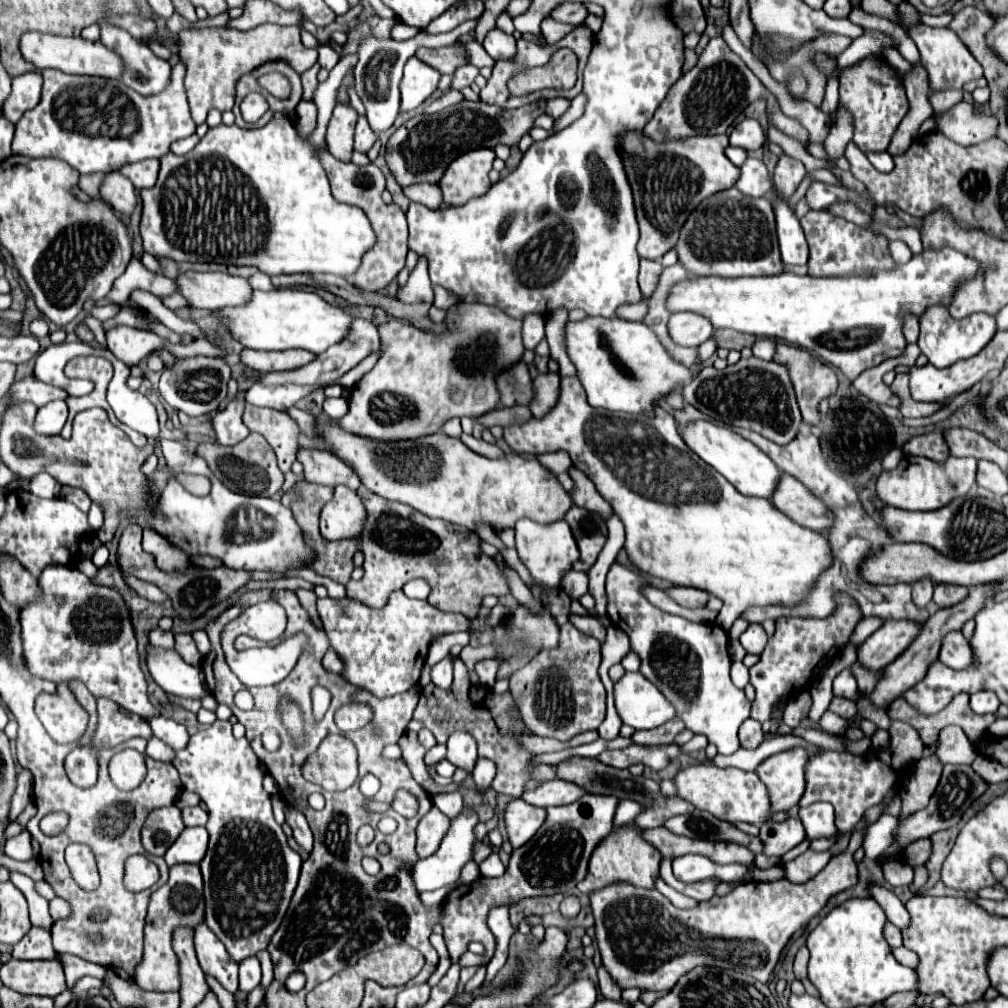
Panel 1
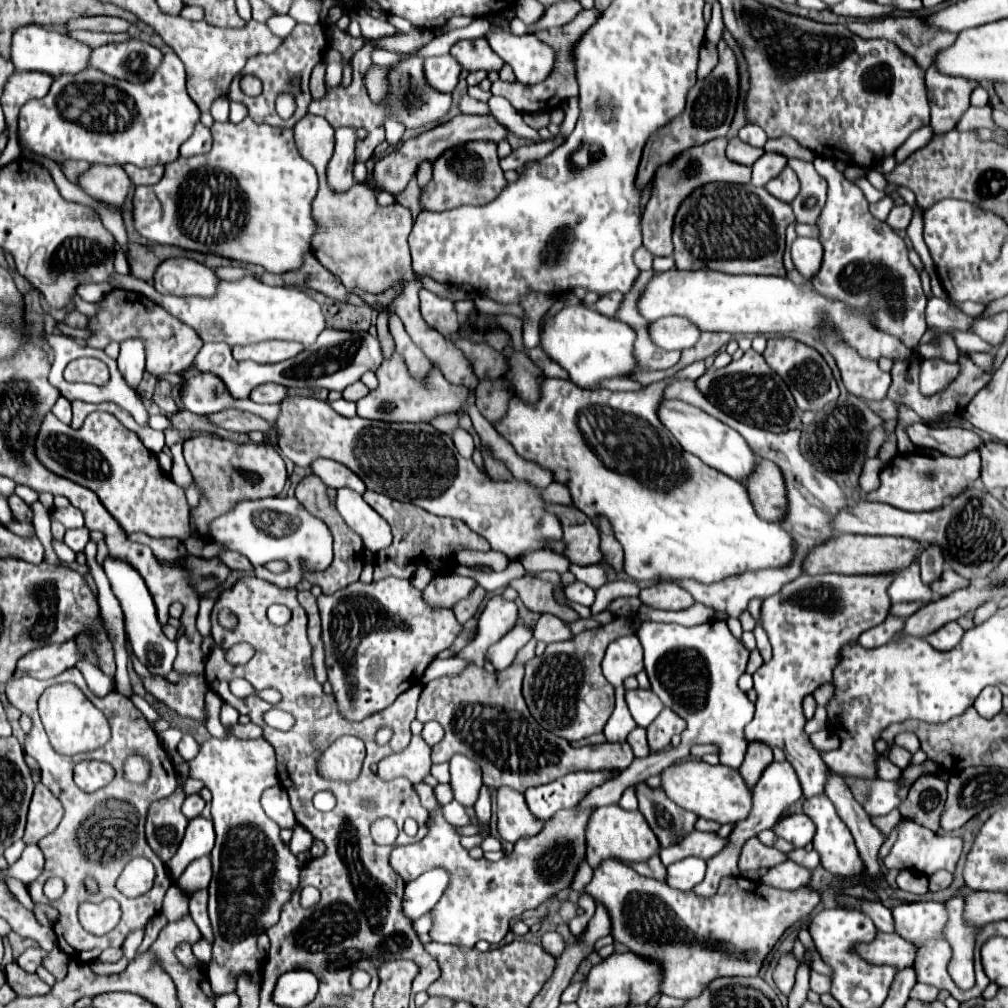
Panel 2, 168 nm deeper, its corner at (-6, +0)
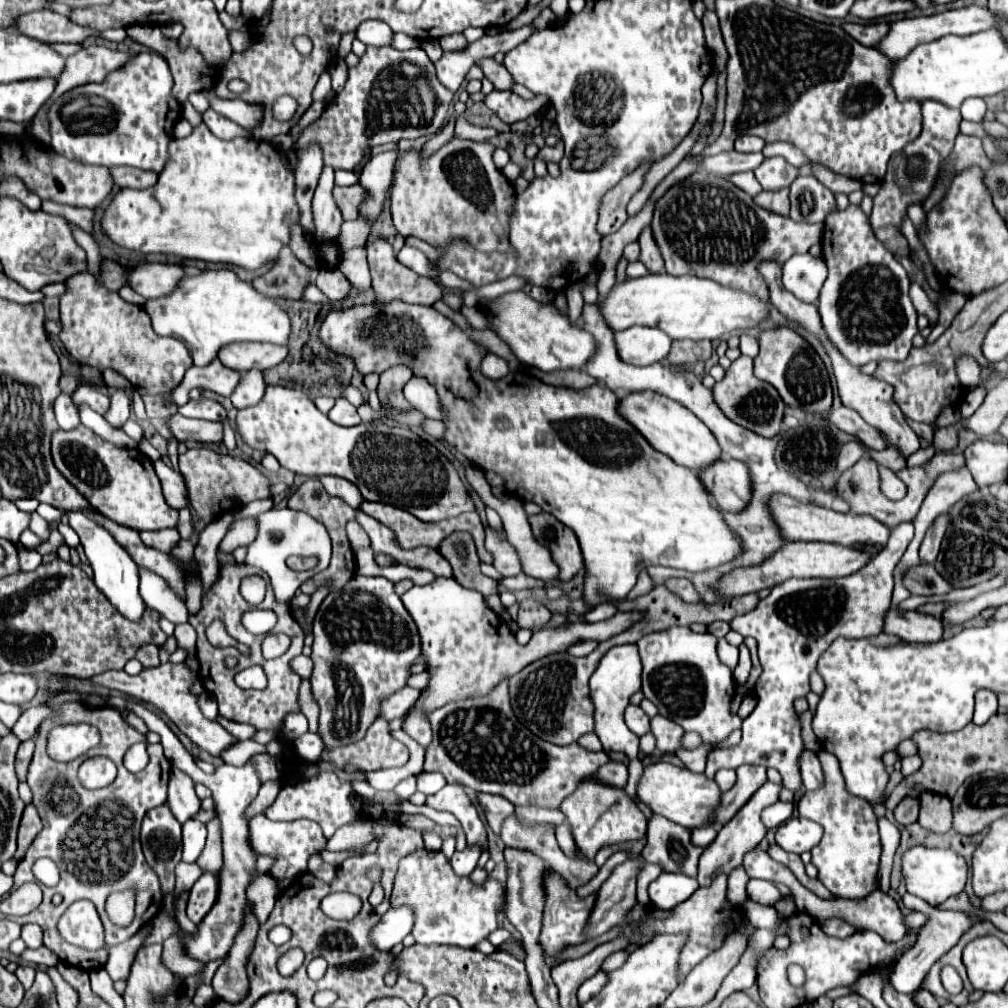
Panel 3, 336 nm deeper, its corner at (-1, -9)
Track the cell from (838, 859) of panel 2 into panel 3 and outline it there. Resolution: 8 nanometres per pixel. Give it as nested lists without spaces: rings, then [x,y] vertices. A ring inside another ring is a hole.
[[[818,751],[824,785],[816,791],[806,791],[798,801],[798,813],[824,827],[822,841],[812,849],[812,863],[818,869],[820,883],[834,895],[844,899],[862,899],[876,891],[880,865],[880,837],[876,815],[862,797],[846,791],[838,759],[828,751]]]

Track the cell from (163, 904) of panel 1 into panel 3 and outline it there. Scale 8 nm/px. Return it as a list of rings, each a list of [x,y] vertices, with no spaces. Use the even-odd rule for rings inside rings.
[[[212,817],[206,823],[206,827],[208,827],[208,841],[196,863],[204,871],[220,871],[222,869],[222,837],[220,837],[220,833],[222,831],[220,831],[218,817]]]

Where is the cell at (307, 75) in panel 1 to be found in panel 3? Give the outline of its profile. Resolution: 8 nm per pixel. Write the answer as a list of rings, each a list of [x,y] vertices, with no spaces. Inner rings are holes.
[[[368,47],[358,67],[349,69],[346,87],[336,93],[326,103],[322,115],[302,131],[296,147],[316,143],[324,153],[324,165],[352,171],[370,155],[374,145],[434,135],[448,119],[452,95],[454,93],[438,81],[436,67],[422,47],[408,51]]]

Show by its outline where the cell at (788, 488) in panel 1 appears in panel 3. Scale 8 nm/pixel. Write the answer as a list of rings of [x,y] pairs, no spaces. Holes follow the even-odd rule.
[[[718,459],[698,471],[698,477],[710,497],[724,511],[740,511],[750,501],[750,473],[738,459]]]

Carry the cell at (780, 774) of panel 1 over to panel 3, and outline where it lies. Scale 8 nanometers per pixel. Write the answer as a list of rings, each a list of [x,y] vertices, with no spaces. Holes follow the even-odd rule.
[[[770,781],[764,783],[764,785],[750,797],[750,801],[732,817],[732,821],[728,821],[728,823],[718,831],[716,839],[714,839],[714,841],[704,849],[704,853],[700,855],[698,883],[700,883],[702,887],[710,885],[710,881],[712,881],[716,875],[720,875],[720,873],[726,873],[726,875],[728,875],[734,867],[742,865],[744,855],[746,855],[748,851],[756,849],[756,845],[766,837],[766,827],[764,827],[762,821],[760,821],[760,813],[762,813],[764,807],[774,805],[774,803],[778,801],[780,789],[782,789],[782,787],[776,785],[776,783],[770,783]]]

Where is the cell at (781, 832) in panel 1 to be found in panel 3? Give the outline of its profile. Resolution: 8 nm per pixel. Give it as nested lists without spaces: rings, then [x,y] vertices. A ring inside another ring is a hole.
[[[792,817],[778,827],[776,843],[782,849],[800,855],[804,851],[810,851],[822,839],[822,833],[824,833],[824,829],[818,827],[816,821]]]

